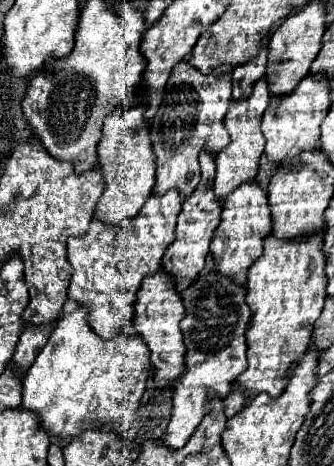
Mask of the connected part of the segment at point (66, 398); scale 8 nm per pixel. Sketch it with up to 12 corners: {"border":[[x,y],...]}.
{"border":[[87,307],[57,321],[21,407],[73,437],[129,423],[147,387],[137,333],[105,341]]}

